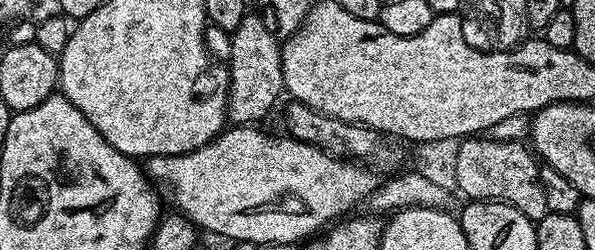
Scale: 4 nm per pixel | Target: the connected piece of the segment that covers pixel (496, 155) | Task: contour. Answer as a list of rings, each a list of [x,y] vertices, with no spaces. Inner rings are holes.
[[[468,137],[458,149],[457,188],[472,201],[505,203],[526,218],[538,221],[549,214],[546,193],[540,184],[540,167],[535,154],[523,142],[494,141],[490,137]]]

